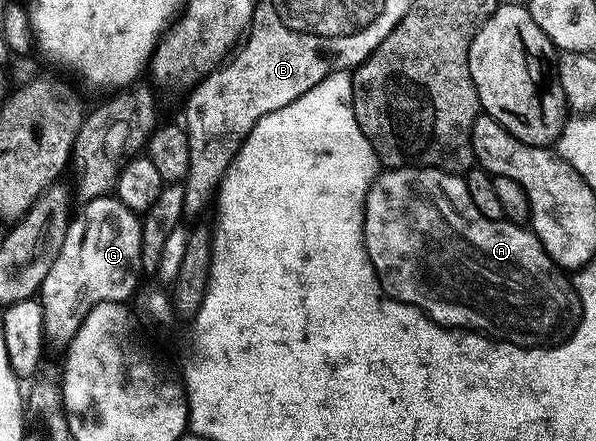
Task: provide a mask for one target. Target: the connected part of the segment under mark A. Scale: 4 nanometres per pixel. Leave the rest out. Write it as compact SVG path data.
M396 166L376 173L363 205L363 247L366 248L369 260L375 266L375 275L379 278L383 293L388 294L390 298L396 298L399 302L418 306L423 313L441 326L486 334L489 338L500 342L512 342L515 346L542 348L558 346L559 343L566 342L574 333L576 326L579 325L580 295L575 293L572 279L543 251L539 235L535 233L534 229L527 226L518 226L506 220L498 222L481 216L481 212L477 212L477 208L469 196L466 177L450 170L436 170L434 166Z

